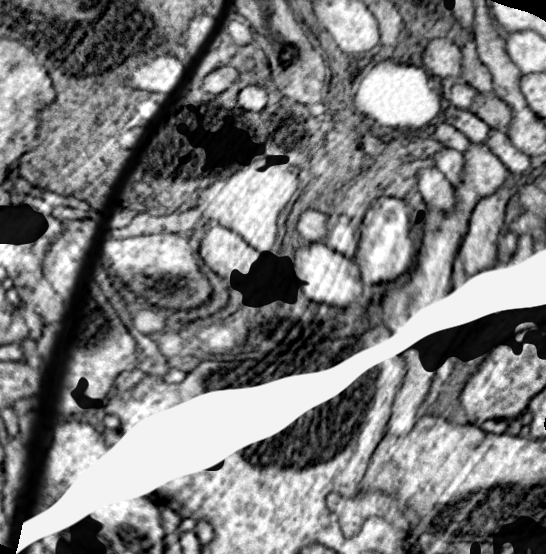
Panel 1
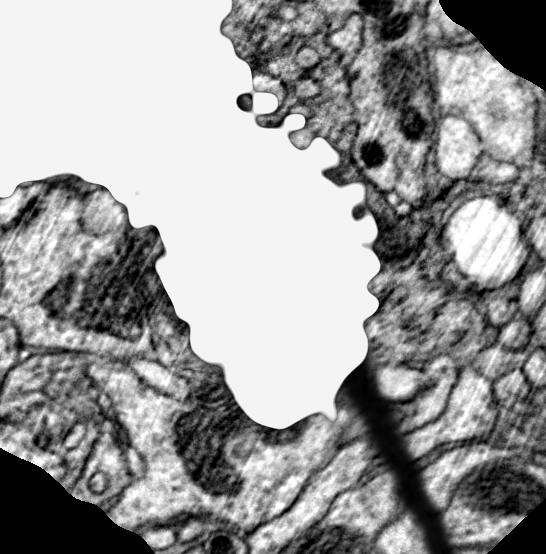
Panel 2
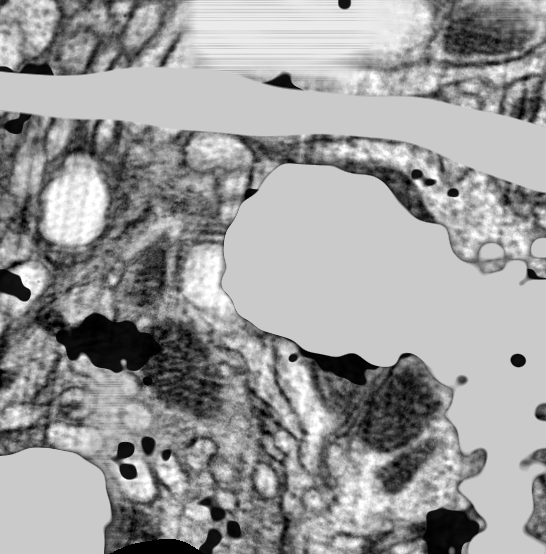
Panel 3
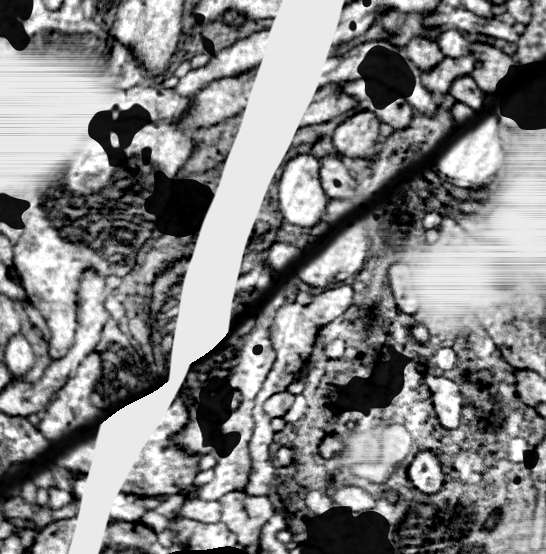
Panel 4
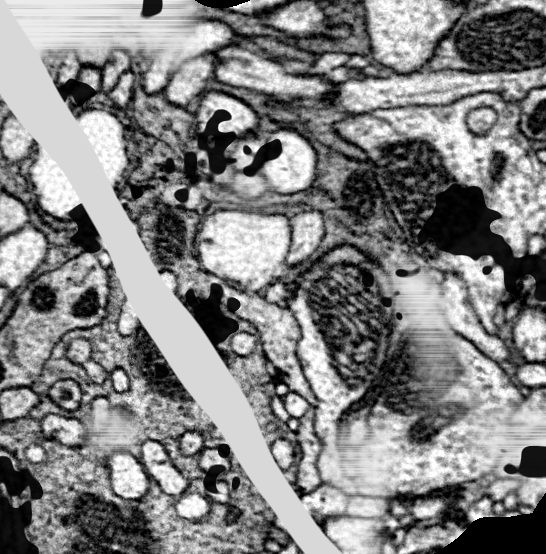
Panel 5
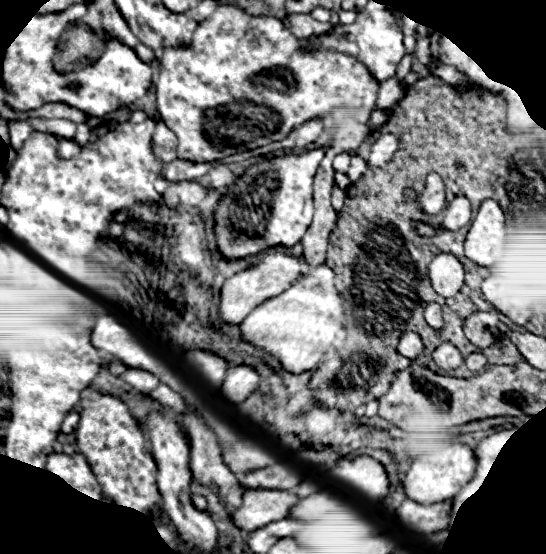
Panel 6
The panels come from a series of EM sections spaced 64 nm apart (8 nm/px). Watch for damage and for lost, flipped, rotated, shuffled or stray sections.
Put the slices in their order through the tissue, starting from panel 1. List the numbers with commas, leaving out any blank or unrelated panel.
1, 6, 3, 5, 4, 2

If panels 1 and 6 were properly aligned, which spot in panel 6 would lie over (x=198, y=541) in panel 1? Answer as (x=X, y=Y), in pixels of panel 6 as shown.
(x=66, y=137)

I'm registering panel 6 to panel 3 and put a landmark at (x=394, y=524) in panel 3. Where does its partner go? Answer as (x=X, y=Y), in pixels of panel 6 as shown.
(x=305, y=38)

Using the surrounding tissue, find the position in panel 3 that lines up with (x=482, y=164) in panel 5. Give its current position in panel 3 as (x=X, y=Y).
(x=457, y=205)

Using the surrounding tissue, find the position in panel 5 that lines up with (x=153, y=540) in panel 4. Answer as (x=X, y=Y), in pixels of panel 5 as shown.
(x=409, y=539)

